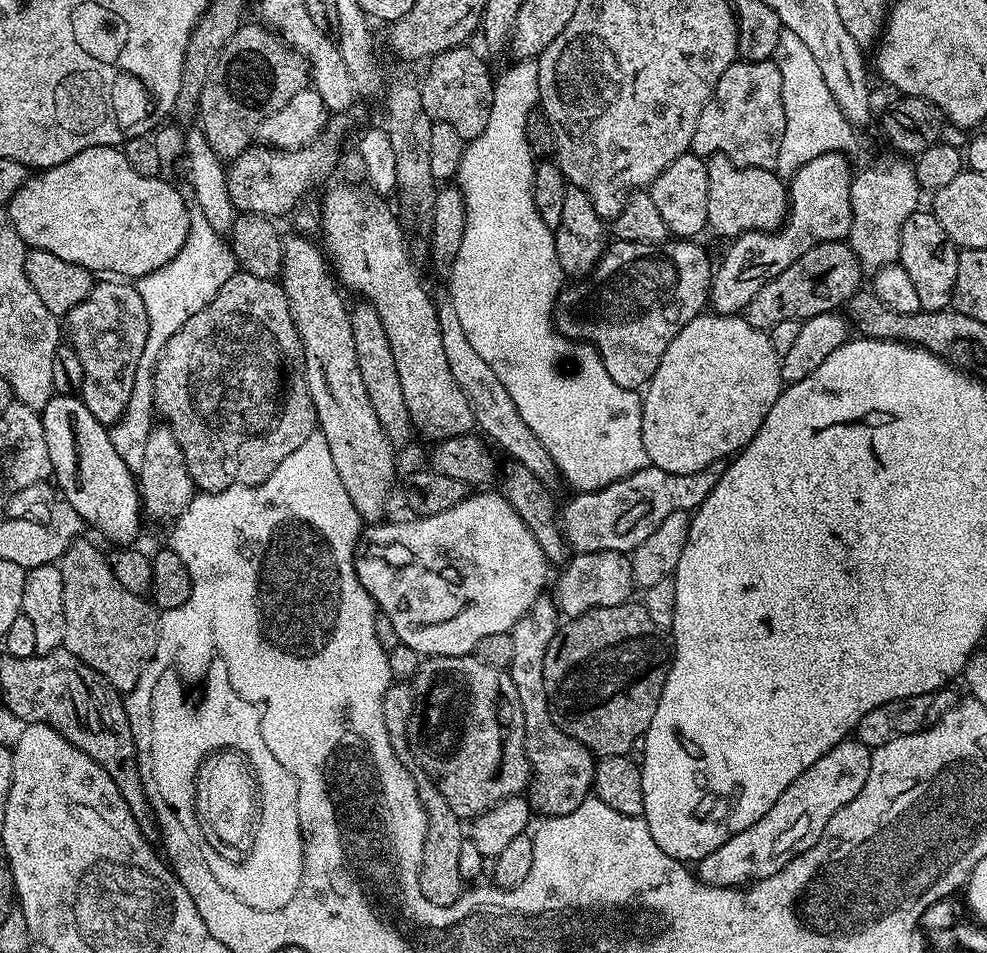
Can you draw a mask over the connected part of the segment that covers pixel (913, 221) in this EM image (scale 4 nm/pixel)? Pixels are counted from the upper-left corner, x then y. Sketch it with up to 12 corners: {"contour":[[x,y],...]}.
{"contour":[[928,210],[902,222],[899,264],[926,312],[951,305],[958,246]]}

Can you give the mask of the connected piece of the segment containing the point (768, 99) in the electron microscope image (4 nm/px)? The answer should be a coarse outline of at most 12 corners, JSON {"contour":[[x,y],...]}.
{"contour":[[737,59],[691,151],[775,169],[786,110],[775,59]]}

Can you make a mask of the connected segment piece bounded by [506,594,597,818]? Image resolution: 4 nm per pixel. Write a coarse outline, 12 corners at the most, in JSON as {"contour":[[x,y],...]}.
{"contour":[[541,594],[512,627],[524,711],[526,799],[544,818],[593,791],[594,753],[558,730],[542,666],[561,623]]}

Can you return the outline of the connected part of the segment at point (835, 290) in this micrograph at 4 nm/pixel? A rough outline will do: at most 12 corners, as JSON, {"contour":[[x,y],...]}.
{"contour":[[844,240],[814,245],[750,298],[770,329],[843,309],[862,269]]}

